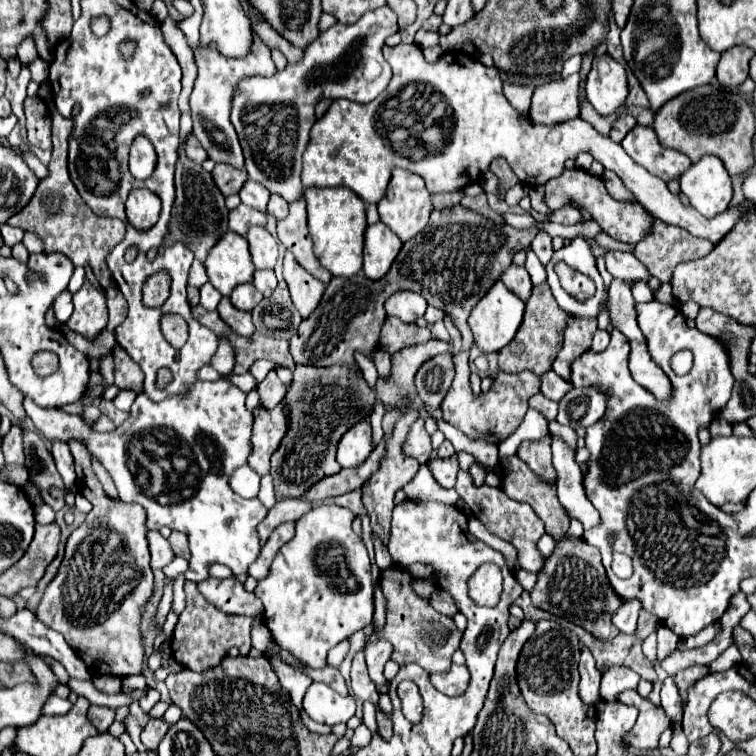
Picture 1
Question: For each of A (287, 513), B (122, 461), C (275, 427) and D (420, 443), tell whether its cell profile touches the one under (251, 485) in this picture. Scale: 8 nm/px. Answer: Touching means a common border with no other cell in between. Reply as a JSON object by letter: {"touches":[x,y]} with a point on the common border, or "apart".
{"A":"apart","B":{"touches":[232,487]},"C":{"touches":[254,470]},"D":"apart"}

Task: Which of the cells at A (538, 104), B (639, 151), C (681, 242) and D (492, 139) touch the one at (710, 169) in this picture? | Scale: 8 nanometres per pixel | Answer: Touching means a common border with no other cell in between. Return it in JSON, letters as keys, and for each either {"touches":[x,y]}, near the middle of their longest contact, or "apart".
{"A":"apart","B":{"touches":[685,170]},"C":"apart","D":{"touches":[706,217]}}

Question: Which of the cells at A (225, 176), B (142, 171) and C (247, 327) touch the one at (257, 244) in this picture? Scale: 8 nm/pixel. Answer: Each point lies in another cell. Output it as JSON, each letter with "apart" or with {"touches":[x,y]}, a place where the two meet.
{"A":"apart","B":"apart","C":"apart"}

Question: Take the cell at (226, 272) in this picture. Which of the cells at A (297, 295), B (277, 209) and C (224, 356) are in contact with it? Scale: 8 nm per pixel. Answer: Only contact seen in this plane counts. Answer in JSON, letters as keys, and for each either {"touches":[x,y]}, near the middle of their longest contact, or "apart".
{"A":"apart","B":"apart","C":"apart"}

